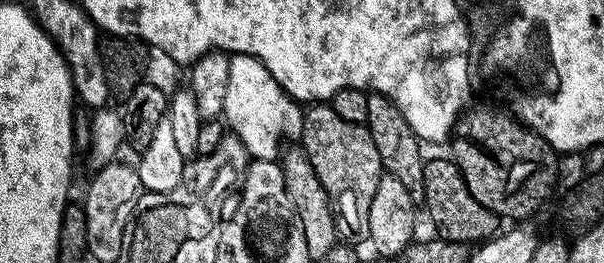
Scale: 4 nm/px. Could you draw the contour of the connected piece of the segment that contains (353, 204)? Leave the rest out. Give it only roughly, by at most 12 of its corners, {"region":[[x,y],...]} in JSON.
{"region":[[304,112],[299,143],[338,240],[364,244],[383,174],[363,123]]}

